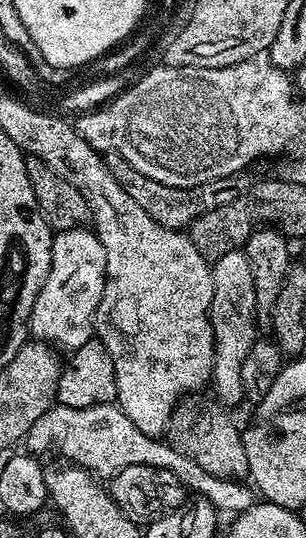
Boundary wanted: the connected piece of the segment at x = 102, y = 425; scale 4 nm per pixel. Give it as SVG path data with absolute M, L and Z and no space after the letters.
M104 403L87 409L54 405L50 411L43 413L43 417L39 417L39 421L35 421L35 425L31 425L23 443L37 457L45 457L48 451L58 451L65 458L62 460L79 466L84 471L91 471L105 481L127 469L127 465L151 465L167 469L194 496L211 501L211 505L221 513L240 513L252 507L255 502L254 492L248 482L207 473L191 457L182 455L168 442L135 429L135 425L131 425L131 417L127 417L116 405Z

